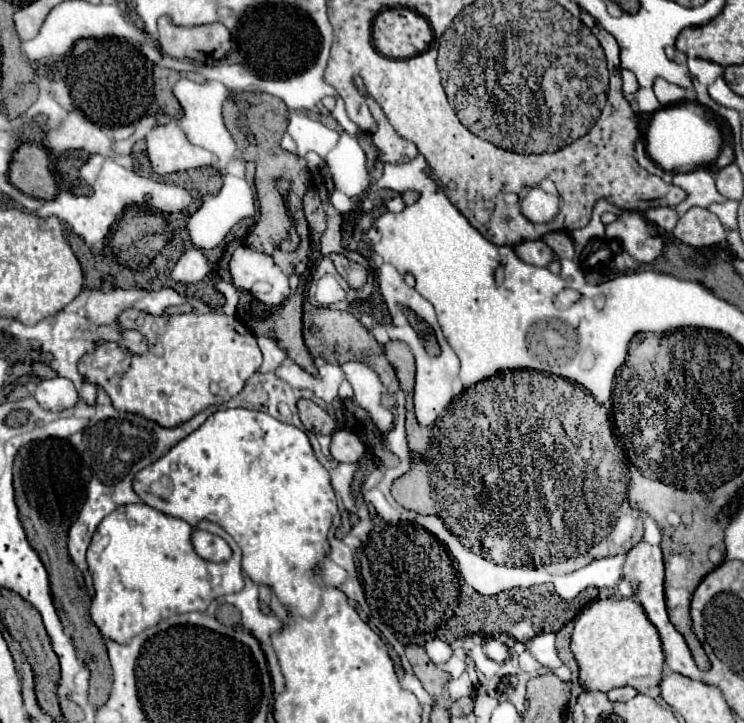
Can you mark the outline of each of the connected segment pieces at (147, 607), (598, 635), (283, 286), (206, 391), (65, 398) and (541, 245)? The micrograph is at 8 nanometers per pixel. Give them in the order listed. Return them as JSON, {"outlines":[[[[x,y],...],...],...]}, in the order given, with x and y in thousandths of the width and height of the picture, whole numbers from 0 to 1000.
{"outlines":[[[[192,694],[168,697],[138,716],[117,761],[117,780],[128,808],[122,855],[138,882],[173,891],[181,877],[211,866],[230,849],[278,844],[294,824],[327,813],[324,761],[316,747],[294,725],[270,719],[270,733],[302,744],[313,761],[305,777],[289,780],[262,766],[257,733],[249,719],[224,714]]],[[[816,827],[786,838],[773,855],[767,899],[776,910],[778,941],[786,954],[819,957],[821,952],[848,949],[859,960],[870,960],[888,946],[894,910],[886,874],[864,849],[864,838],[848,827]]],[[[321,340],[308,362],[313,393],[319,398],[335,401],[345,415],[359,423],[378,420],[388,407],[388,385],[367,362],[364,354]]],[[[171,426],[157,440],[157,451],[187,456],[200,484],[192,492],[181,492],[171,481],[155,479],[155,473],[130,476],[125,487],[106,498],[106,517],[117,528],[136,534],[160,570],[187,573],[224,592],[257,581],[278,562],[319,548],[353,501],[343,465],[313,437],[289,430],[203,437],[184,426]]],[[[77,520],[71,526],[55,526],[50,531],[47,553],[52,556],[55,564],[66,570],[82,570],[103,559],[103,539],[95,526]]],[[[719,332],[719,335],[703,335],[698,340],[692,340],[695,354],[716,368],[738,368],[738,362],[746,357],[743,346],[730,335],[730,332]]]]}

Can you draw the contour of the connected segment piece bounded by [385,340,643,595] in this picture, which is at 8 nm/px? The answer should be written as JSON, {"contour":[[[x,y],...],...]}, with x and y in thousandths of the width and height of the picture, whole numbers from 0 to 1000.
{"contour":[[[526,470],[517,479],[517,492],[531,509],[542,542],[547,542],[544,564],[550,620],[555,628],[569,631],[558,633],[552,650],[534,661],[526,675],[528,689],[542,703],[571,714],[587,711],[598,722],[601,733],[617,741],[622,755],[665,780],[719,783],[738,791],[770,791],[781,786],[781,780],[790,780],[789,788],[778,787],[770,797],[767,811],[773,811],[776,823],[784,811],[829,811],[836,799],[840,772],[829,766],[843,766],[862,750],[864,725],[859,708],[840,694],[845,675],[845,639],[824,606],[816,567],[784,534],[722,512],[679,512],[628,537],[603,559],[598,573],[577,598],[577,592],[563,589],[555,573],[552,548],[558,531],[558,501],[552,481],[544,473]]]}

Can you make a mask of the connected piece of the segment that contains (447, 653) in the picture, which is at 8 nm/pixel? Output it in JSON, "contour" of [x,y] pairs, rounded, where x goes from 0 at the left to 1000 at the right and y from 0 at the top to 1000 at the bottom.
{"contour":[[[585,882],[585,885],[574,888],[574,905],[579,907],[579,913],[582,913],[585,918],[595,918],[595,916],[601,916],[601,913],[606,910],[609,902],[606,902],[606,893],[603,893],[601,888]]]}

